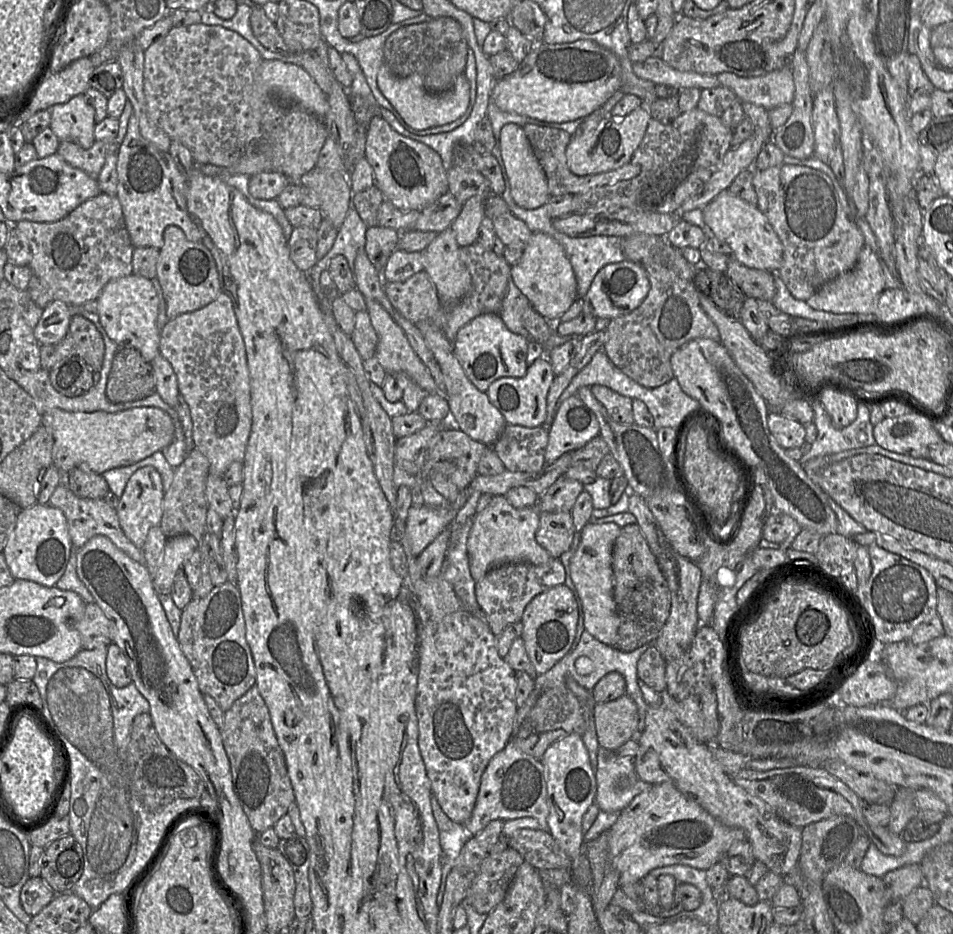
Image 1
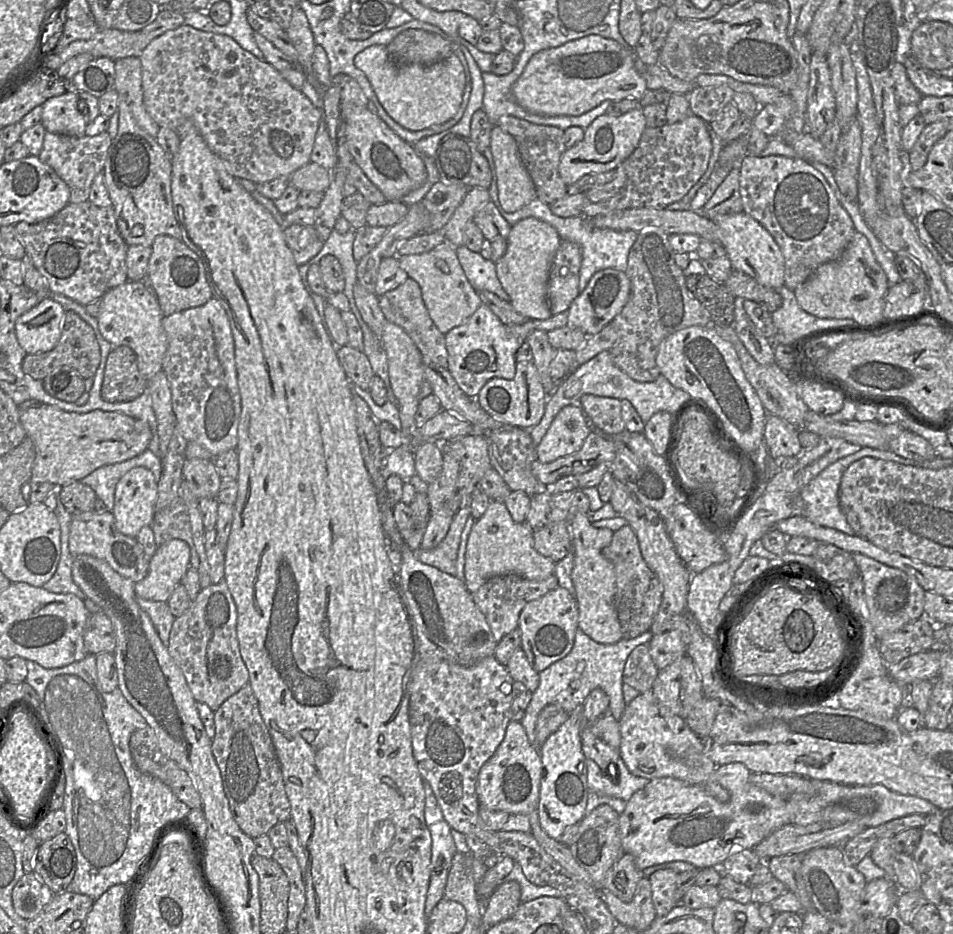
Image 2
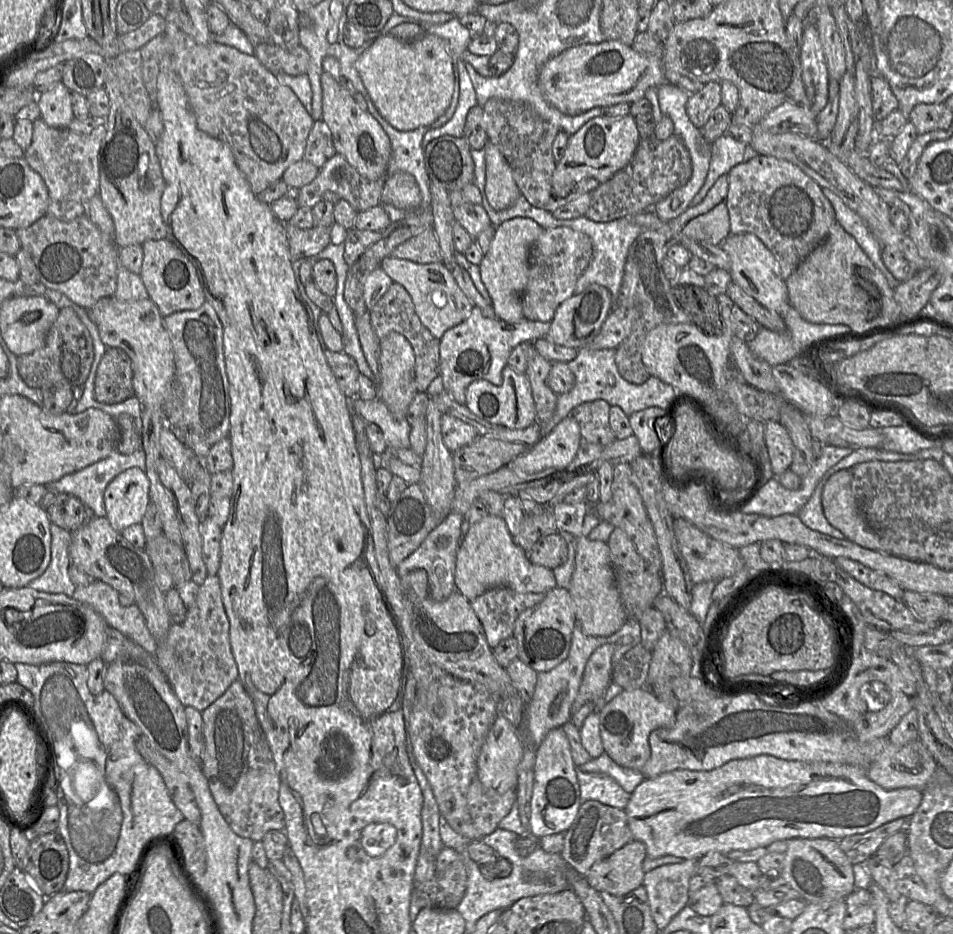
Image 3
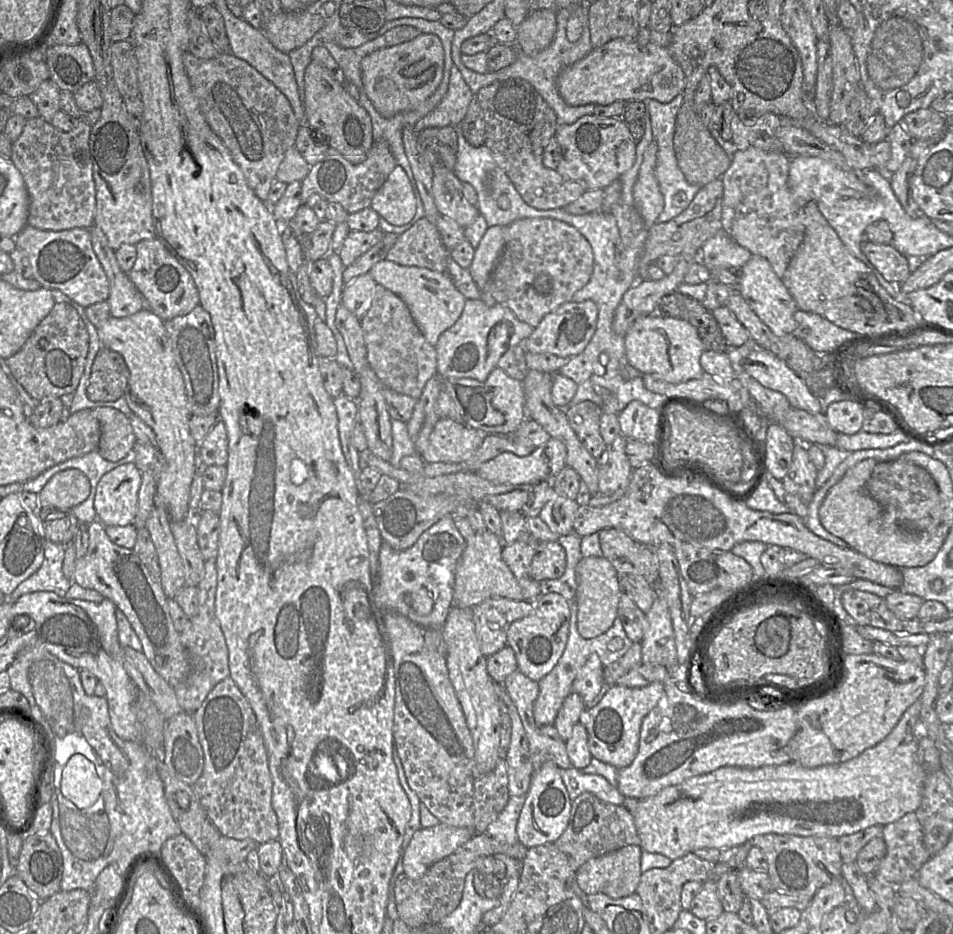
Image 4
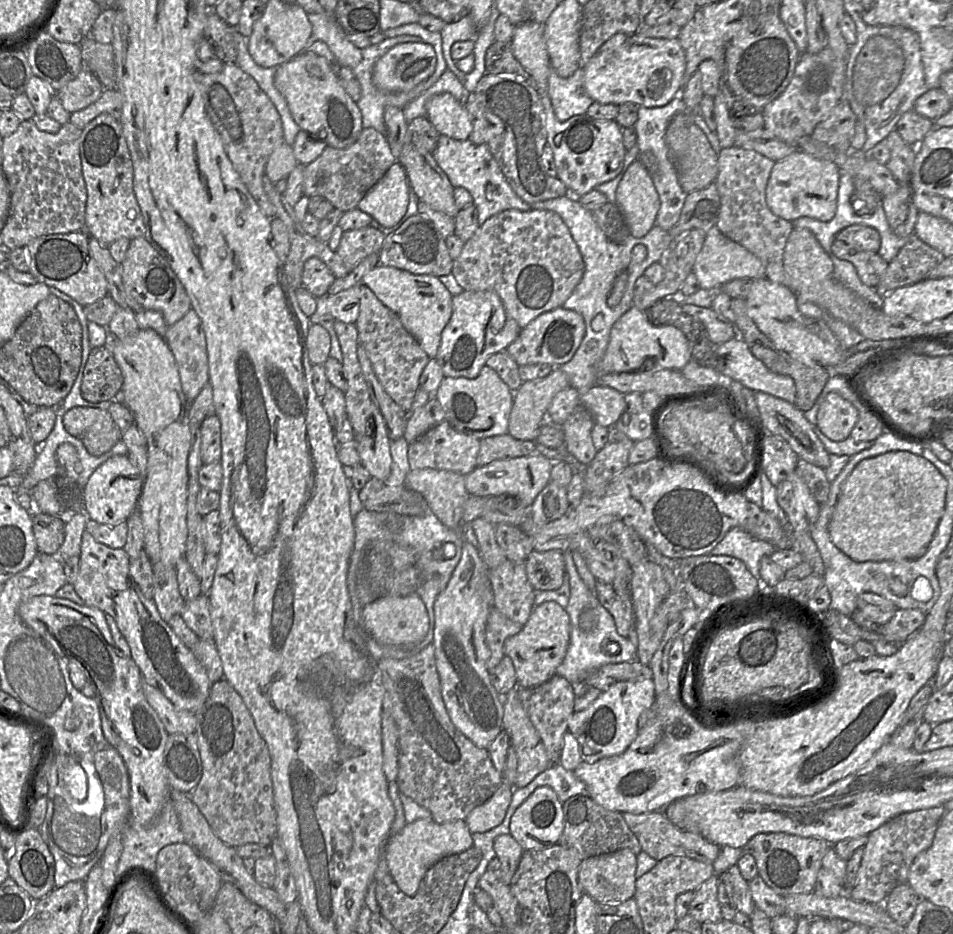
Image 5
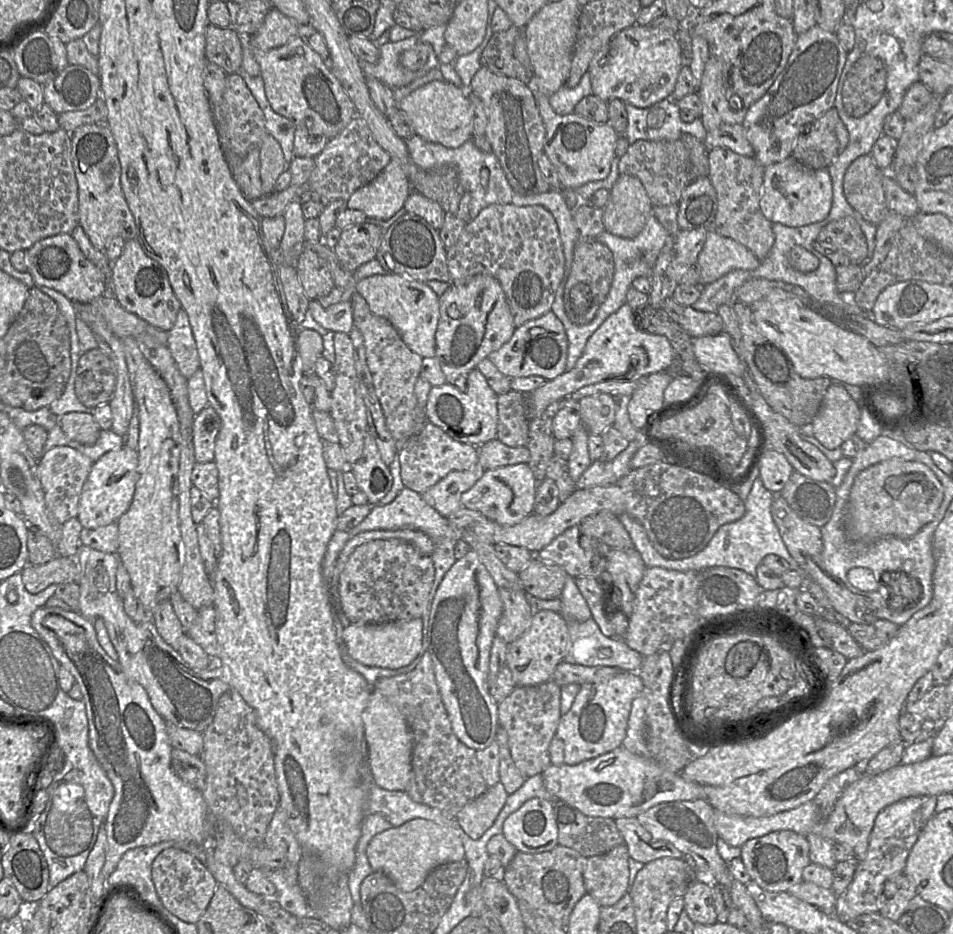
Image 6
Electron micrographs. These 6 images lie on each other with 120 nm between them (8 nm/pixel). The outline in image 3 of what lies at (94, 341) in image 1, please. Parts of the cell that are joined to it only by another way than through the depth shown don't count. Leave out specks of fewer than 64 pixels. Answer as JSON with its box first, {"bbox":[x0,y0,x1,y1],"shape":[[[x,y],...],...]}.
{"bbox":[17,307,94,388],"shape":[[[70,307],[59,310],[56,320],[51,325],[43,345],[35,351],[18,356],[17,368],[22,380],[31,388],[68,385],[72,388],[83,386],[94,360],[92,337]]]}

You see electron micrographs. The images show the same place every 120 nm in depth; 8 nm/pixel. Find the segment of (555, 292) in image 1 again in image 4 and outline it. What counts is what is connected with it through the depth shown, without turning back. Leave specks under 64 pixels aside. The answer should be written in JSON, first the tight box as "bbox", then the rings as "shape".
{"bbox":[468,226,506,290],"shape":[[[506,226],[488,227],[468,268],[479,289],[483,290],[504,249]]]}

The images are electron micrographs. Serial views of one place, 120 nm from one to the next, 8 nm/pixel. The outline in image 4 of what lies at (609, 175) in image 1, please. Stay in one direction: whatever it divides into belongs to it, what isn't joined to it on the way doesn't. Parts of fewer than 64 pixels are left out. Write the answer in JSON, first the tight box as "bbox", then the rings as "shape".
{"bbox":[476,79,585,210],"shape":[[[523,79],[495,81],[481,88],[476,98],[486,124],[485,143],[525,203],[538,210],[564,208],[577,200],[585,185],[564,179],[543,164],[543,153],[555,136],[558,120],[552,108],[533,86]]]}

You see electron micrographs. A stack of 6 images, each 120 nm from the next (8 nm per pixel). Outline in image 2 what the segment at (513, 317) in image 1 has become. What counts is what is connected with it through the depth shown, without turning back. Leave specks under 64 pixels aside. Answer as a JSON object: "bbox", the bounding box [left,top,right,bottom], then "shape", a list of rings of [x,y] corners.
{"bbox":[456,246,509,301],"shape":[[[465,246],[456,247],[456,253],[469,282],[476,291],[489,291],[509,301],[509,296],[497,277],[495,261],[484,259],[480,252],[472,252]]]}

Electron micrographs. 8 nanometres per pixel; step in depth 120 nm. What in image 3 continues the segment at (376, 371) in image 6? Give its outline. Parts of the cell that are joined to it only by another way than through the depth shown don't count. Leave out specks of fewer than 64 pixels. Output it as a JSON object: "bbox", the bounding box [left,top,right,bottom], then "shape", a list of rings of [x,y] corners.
{"bbox":[369,283,440,392],"shape":[[[393,283],[369,312],[373,329],[380,340],[391,332],[398,332],[408,339],[415,354],[417,392],[426,392],[431,382],[440,376],[440,339],[435,338],[423,325],[408,291],[402,285]]]}

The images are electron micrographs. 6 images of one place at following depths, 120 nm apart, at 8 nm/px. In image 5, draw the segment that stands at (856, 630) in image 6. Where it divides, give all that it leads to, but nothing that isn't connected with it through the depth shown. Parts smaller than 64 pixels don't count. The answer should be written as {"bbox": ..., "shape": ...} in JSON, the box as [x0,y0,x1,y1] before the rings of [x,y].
{"bbox":[876,609,927,644],"shape":[[[898,609],[895,615],[876,633],[890,643],[902,644],[909,636],[922,628],[926,617],[927,614],[919,609]]]}

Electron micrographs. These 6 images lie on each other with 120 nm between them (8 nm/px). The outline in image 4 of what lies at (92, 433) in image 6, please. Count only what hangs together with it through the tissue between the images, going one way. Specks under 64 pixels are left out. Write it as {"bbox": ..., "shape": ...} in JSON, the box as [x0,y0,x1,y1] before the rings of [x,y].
{"bbox":[91,407,137,462],"shape":[[[110,407],[92,408],[91,413],[99,421],[101,429],[96,451],[112,462],[125,458],[137,441],[129,418]]]}

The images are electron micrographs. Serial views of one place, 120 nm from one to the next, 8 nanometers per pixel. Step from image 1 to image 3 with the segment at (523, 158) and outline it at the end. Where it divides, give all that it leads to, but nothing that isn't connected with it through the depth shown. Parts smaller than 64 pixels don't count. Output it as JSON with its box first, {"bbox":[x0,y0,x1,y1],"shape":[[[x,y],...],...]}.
{"bbox":[486,142,522,210],"shape":[[[488,142],[486,151],[486,198],[495,210],[508,209],[522,195],[510,165],[497,146]]]}

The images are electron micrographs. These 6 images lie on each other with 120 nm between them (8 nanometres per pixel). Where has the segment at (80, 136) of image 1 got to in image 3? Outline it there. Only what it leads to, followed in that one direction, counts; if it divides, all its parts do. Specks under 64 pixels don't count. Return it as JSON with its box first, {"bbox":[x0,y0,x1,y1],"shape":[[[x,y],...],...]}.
{"bbox":[36,82,75,128],"shape":[[[58,82],[46,91],[39,93],[36,103],[41,118],[53,128],[68,128],[75,119],[72,110],[71,93],[62,82]]]}

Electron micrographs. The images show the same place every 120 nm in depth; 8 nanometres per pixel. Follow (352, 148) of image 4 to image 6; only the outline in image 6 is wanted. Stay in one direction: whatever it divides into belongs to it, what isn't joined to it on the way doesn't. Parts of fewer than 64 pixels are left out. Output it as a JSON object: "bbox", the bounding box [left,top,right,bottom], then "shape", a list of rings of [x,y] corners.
{"bbox":[253,35,357,139],"shape":[[[300,35],[290,38],[284,45],[267,51],[254,49],[253,55],[260,66],[265,94],[272,109],[289,119],[293,125],[305,126],[314,136],[332,139],[337,136],[357,115],[356,109],[338,79],[326,67],[320,55]]]}

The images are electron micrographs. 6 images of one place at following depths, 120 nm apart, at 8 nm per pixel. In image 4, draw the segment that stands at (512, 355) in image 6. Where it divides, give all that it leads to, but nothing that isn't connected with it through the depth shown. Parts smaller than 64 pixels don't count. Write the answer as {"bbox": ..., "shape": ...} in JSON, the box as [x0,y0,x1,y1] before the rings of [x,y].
{"bbox":[521,301,598,358],"shape":[[[569,301],[545,315],[532,334],[521,343],[526,352],[550,353],[558,357],[571,358],[583,352],[596,330],[597,320],[598,307],[594,301]]]}

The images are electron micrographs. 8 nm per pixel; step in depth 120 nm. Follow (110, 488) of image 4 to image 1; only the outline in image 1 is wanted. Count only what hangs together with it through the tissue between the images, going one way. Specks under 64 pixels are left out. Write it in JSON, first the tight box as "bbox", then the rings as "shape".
{"bbox":[115,466,164,549],"shape":[[[144,466],[131,475],[115,507],[123,532],[141,549],[149,529],[160,524],[163,512],[163,497],[164,491],[161,475],[154,467]]]}

